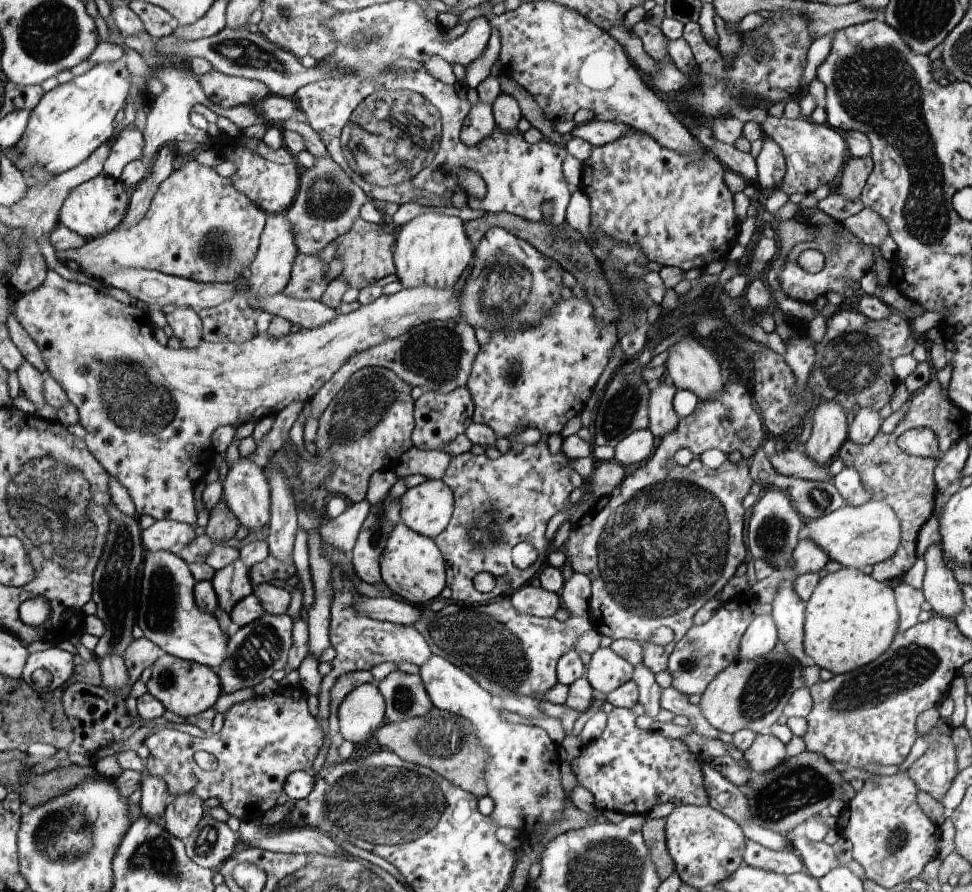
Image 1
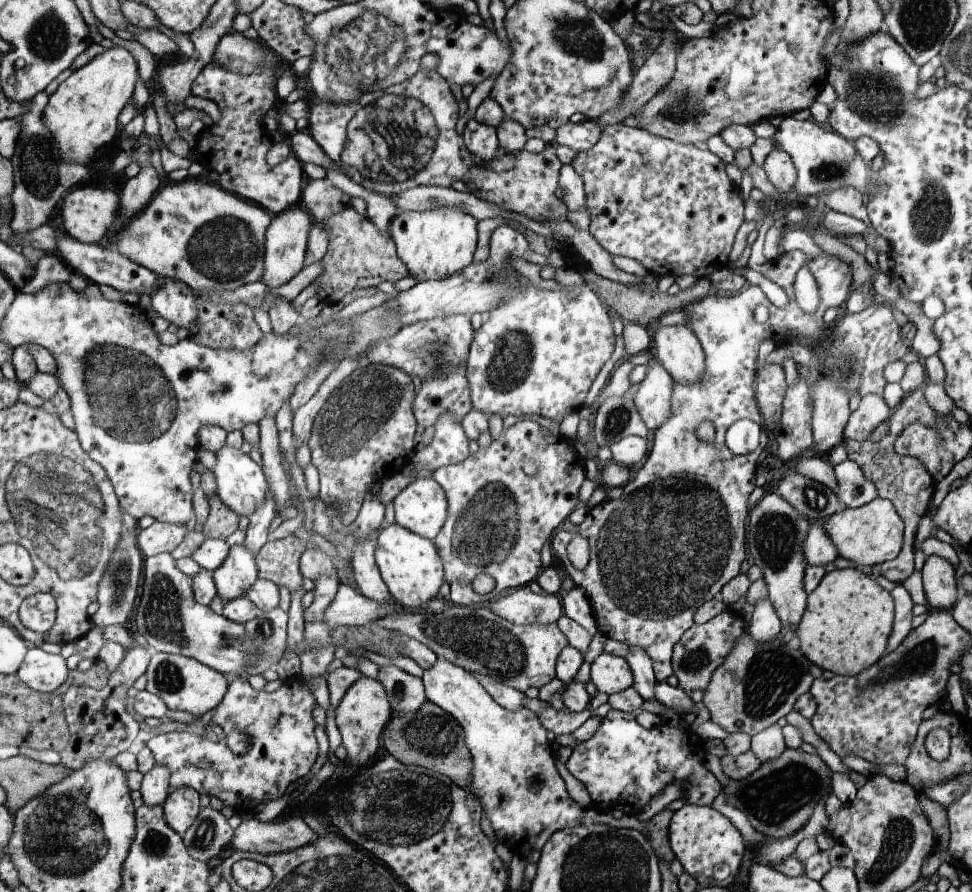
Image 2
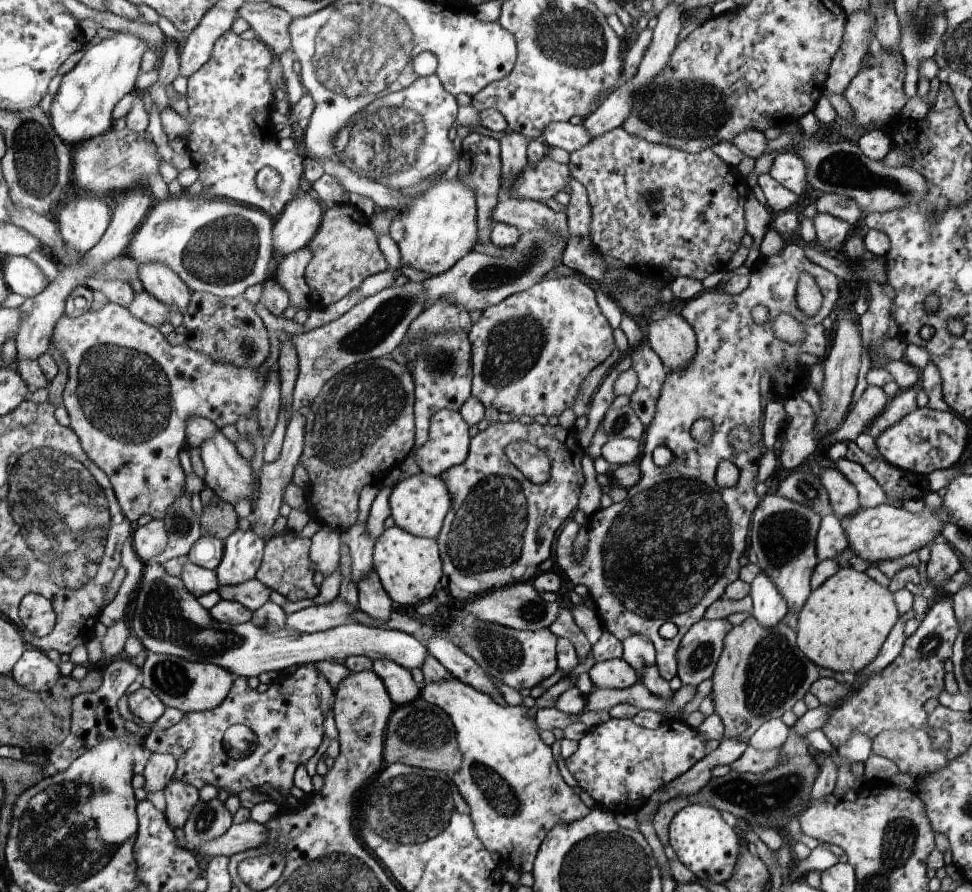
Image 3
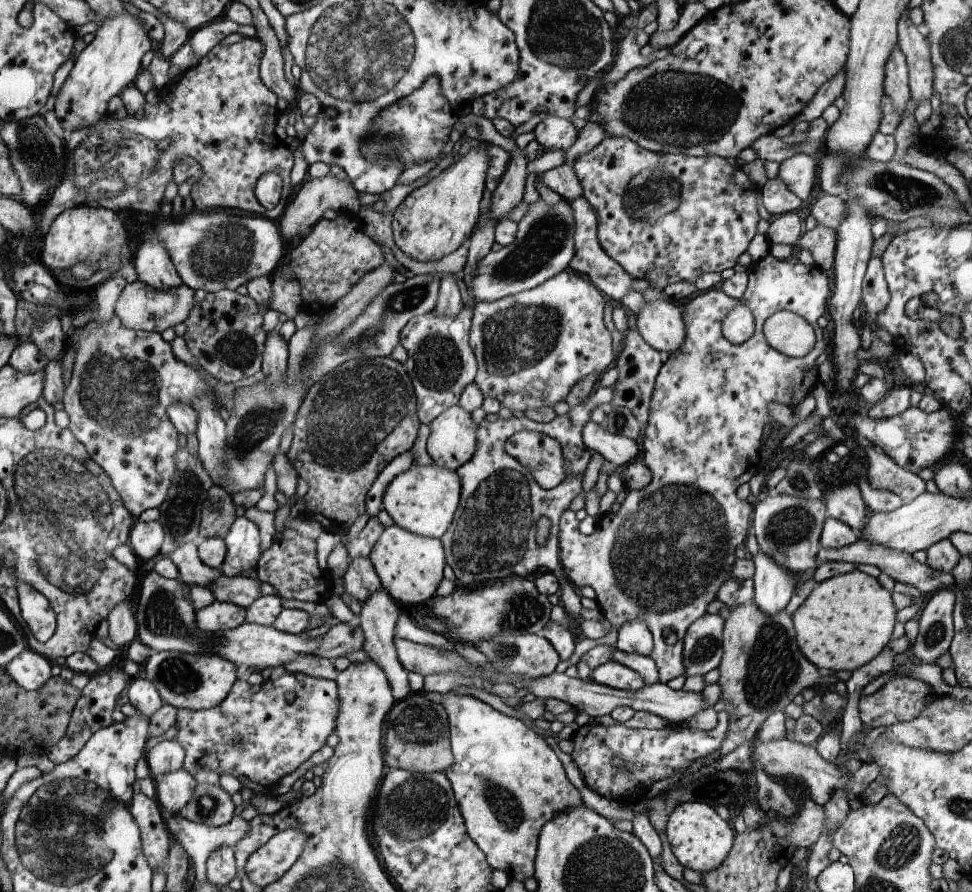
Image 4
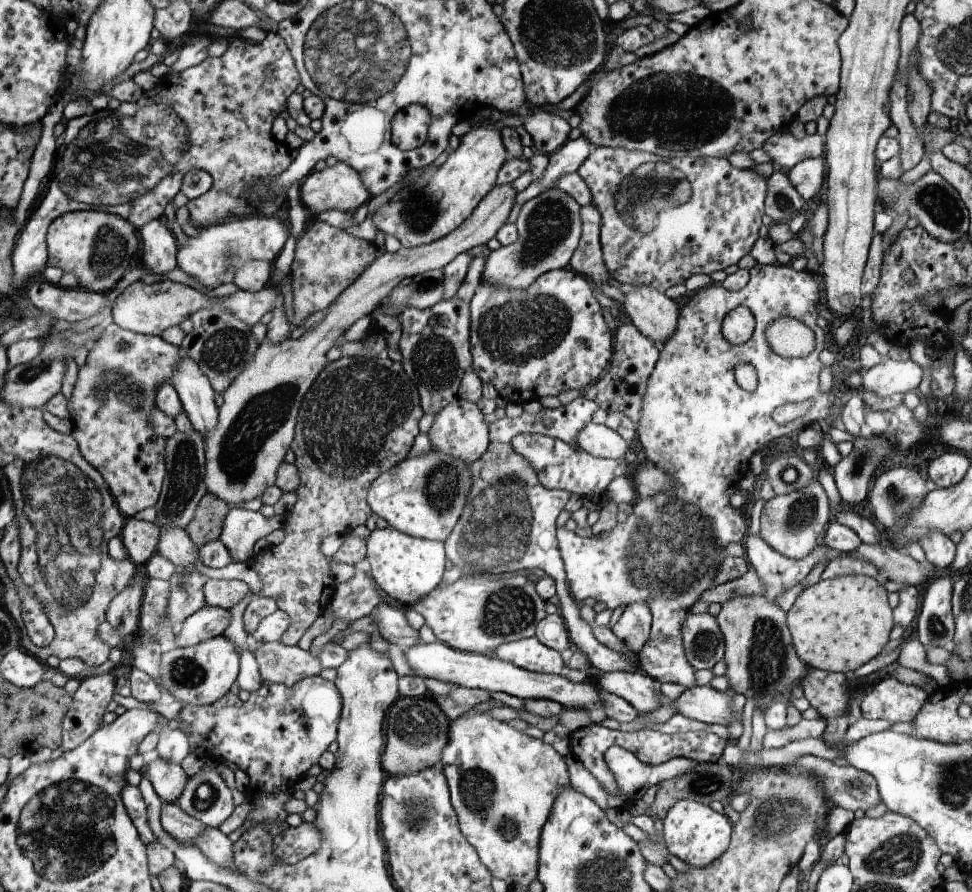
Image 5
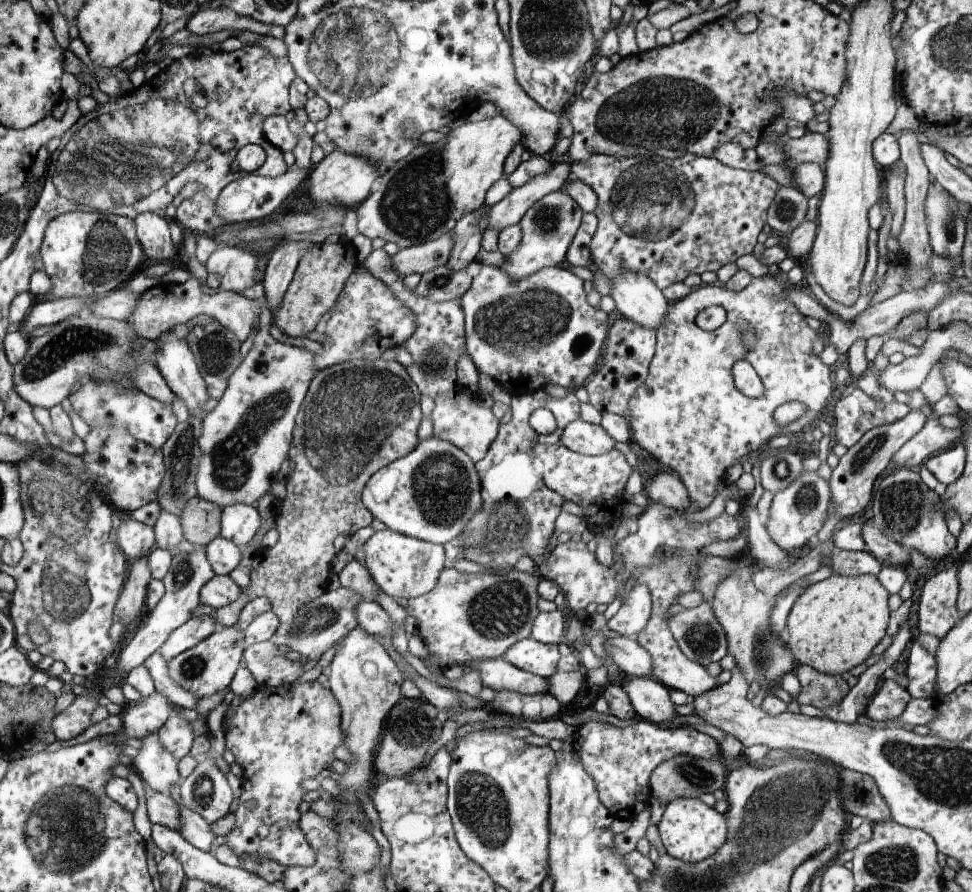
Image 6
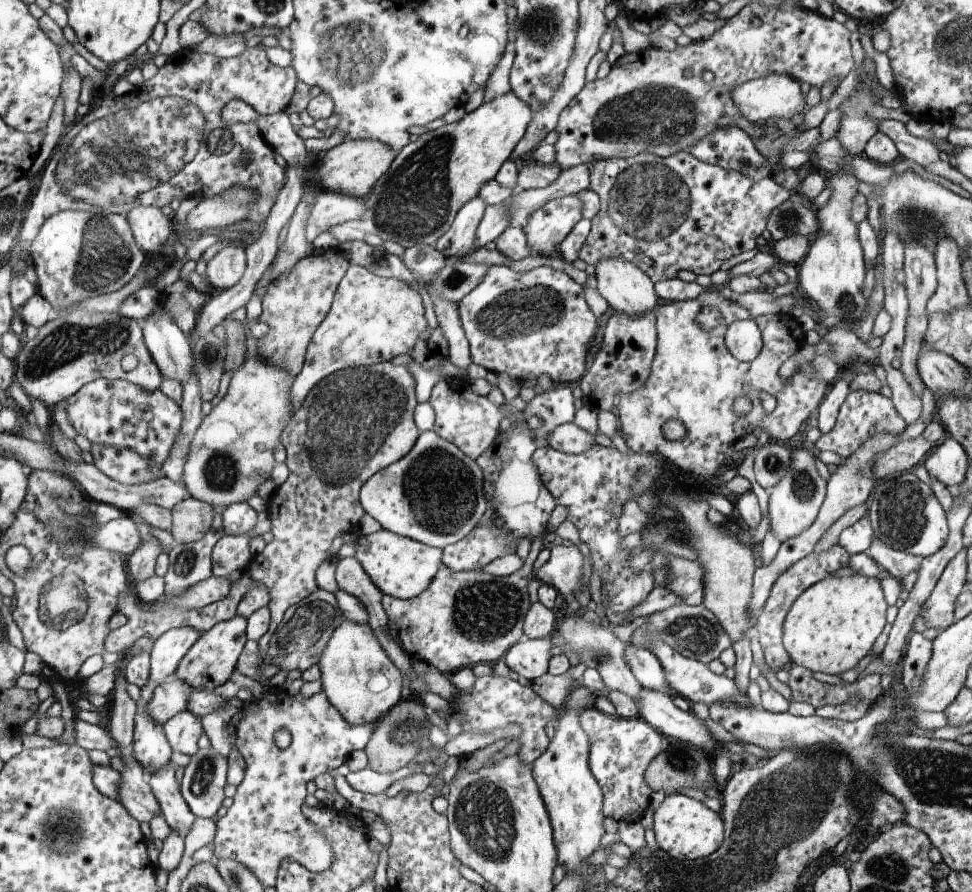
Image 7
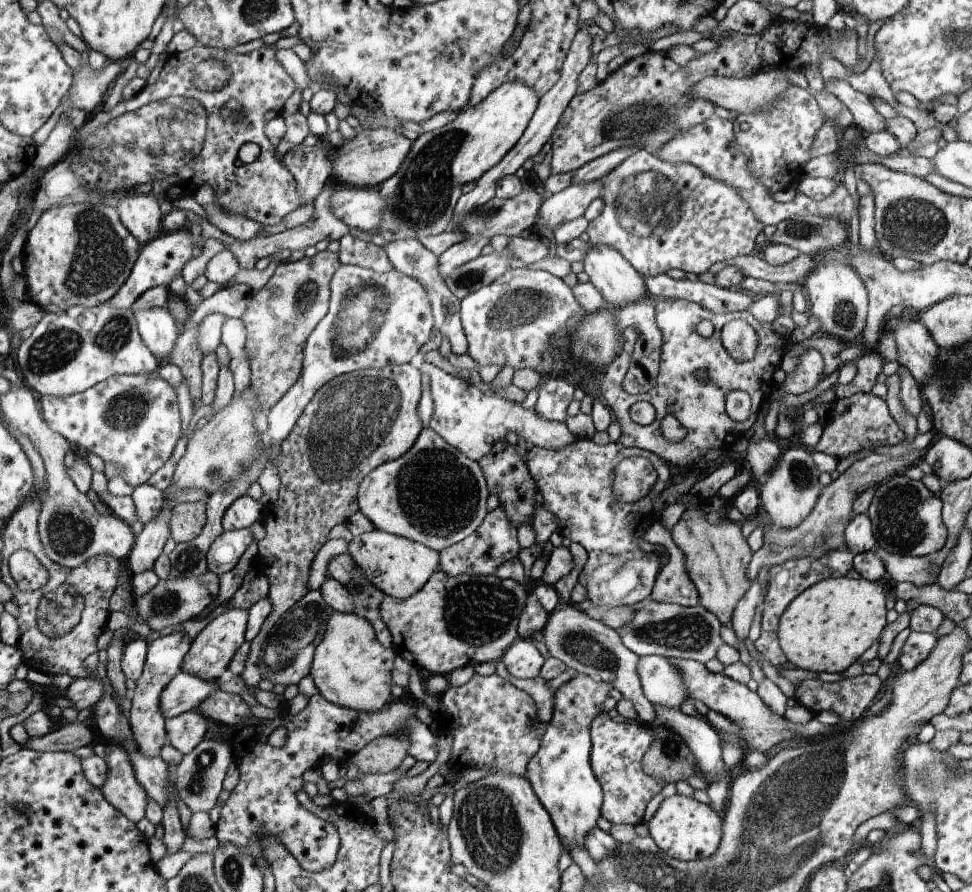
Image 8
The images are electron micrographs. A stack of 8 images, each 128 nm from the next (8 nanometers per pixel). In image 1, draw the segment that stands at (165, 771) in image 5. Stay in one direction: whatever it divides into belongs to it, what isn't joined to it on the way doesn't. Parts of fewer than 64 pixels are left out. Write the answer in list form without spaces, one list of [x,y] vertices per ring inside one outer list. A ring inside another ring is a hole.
[[[192,793],[175,796],[162,814],[162,823],[166,830],[179,839],[184,840],[190,836],[202,820],[203,801]]]

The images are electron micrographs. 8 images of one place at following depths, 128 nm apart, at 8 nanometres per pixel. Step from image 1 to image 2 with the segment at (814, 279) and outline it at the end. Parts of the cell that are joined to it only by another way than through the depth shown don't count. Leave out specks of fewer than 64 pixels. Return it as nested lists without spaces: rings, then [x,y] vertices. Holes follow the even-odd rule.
[[[794,249],[793,251],[785,251],[773,261],[772,267],[770,267],[770,270],[768,270],[765,275],[766,278],[769,278],[771,281],[774,281],[776,284],[778,284],[778,286],[781,286],[790,296],[789,303],[786,308],[776,308],[770,302],[770,300],[768,300],[768,297],[758,285],[751,285],[740,294],[730,294],[723,290],[713,296],[708,295],[702,300],[696,302],[697,304],[694,306],[694,312],[691,311],[691,308],[688,308],[688,322],[692,324],[692,328],[695,331],[695,334],[698,336],[698,341],[702,344],[705,352],[705,376],[696,385],[692,386],[674,383],[673,395],[671,396],[671,410],[673,415],[660,428],[658,428],[658,430],[655,430],[654,445],[652,446],[651,454],[647,458],[647,461],[644,462],[644,466],[642,466],[642,468],[636,472],[636,476],[634,476],[633,480],[629,480],[623,486],[623,495],[618,502],[611,501],[610,499],[606,498],[600,504],[588,509],[588,514],[585,517],[585,520],[577,526],[577,534],[588,540],[588,566],[586,566],[583,571],[574,569],[568,554],[566,554],[566,546],[570,544],[574,534],[565,532],[560,528],[555,532],[550,540],[551,547],[554,548],[556,558],[560,559],[562,566],[564,566],[564,570],[570,574],[569,578],[573,580],[575,585],[580,585],[587,592],[587,597],[589,598],[589,603],[591,604],[597,622],[598,632],[607,638],[614,639],[615,641],[620,641],[623,643],[625,642],[630,647],[638,647],[647,651],[647,653],[651,655],[652,662],[654,663],[655,675],[658,681],[666,681],[670,675],[674,674],[674,666],[671,660],[674,656],[675,642],[679,641],[680,638],[683,637],[683,634],[691,628],[692,623],[694,622],[693,616],[696,614],[696,610],[698,610],[698,608],[700,608],[704,602],[708,602],[708,600],[710,600],[710,598],[712,598],[716,592],[720,592],[720,588],[723,588],[727,582],[730,582],[730,580],[740,574],[742,562],[744,562],[744,558],[746,558],[746,544],[744,544],[744,542],[747,542],[747,540],[744,540],[744,538],[747,538],[747,532],[744,524],[746,524],[746,518],[749,518],[748,496],[750,496],[750,494],[752,494],[752,490],[756,488],[756,478],[754,478],[754,476],[756,476],[756,462],[754,462],[754,460],[746,460],[746,456],[735,455],[726,446],[725,432],[732,423],[735,423],[740,419],[749,418],[755,423],[762,423],[762,418],[760,418],[760,414],[758,414],[759,405],[756,398],[754,398],[754,378],[756,378],[756,356],[758,356],[758,346],[762,344],[762,340],[766,340],[767,338],[774,340],[776,348],[786,344],[790,338],[797,338],[798,342],[805,344],[807,347],[818,345],[820,335],[822,334],[823,329],[826,327],[826,323],[822,319],[824,312],[826,312],[827,308],[839,307],[844,300],[848,300],[850,293],[853,291],[853,275],[851,272],[851,266],[847,262],[844,262],[841,258],[828,254],[827,252],[820,251],[819,255],[816,255],[812,262],[810,262],[809,256],[805,252]],[[807,263],[811,263],[813,275],[821,281],[822,299],[819,302],[819,307],[813,313],[804,312],[793,298],[793,289],[797,272],[803,266],[807,266]],[[760,304],[762,304],[762,306],[766,306],[766,308],[768,308],[770,311],[769,318],[764,323],[758,323],[754,319],[754,310],[756,310]],[[702,421],[710,421],[712,426],[714,426],[716,429],[716,436],[714,436],[714,440],[712,440],[712,442],[706,442],[705,440],[700,440],[697,437],[696,428],[698,428],[698,424],[700,424]]]

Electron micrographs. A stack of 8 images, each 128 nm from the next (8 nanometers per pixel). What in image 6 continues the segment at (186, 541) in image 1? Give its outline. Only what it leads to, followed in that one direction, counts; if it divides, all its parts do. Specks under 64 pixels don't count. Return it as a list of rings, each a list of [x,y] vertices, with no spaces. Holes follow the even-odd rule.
[[[129,515],[124,516],[118,536],[117,546],[130,561],[146,557],[156,548],[155,530]]]

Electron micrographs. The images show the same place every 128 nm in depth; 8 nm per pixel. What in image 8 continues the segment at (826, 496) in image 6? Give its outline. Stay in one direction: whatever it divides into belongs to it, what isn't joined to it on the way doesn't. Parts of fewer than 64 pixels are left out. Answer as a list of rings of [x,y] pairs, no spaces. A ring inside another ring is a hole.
[[[804,448],[783,450],[776,468],[770,470],[768,480],[758,486],[760,509],[780,528],[796,528],[818,502],[818,496],[824,488],[819,482],[820,475],[812,455]]]

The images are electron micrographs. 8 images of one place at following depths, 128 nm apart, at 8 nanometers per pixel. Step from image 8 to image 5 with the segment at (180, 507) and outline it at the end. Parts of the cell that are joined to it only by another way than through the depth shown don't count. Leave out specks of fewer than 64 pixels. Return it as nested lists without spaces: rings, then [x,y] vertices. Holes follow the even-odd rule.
[[[208,492],[200,499],[186,528],[189,537],[198,548],[222,536],[222,522],[228,514],[226,503],[224,499]]]

